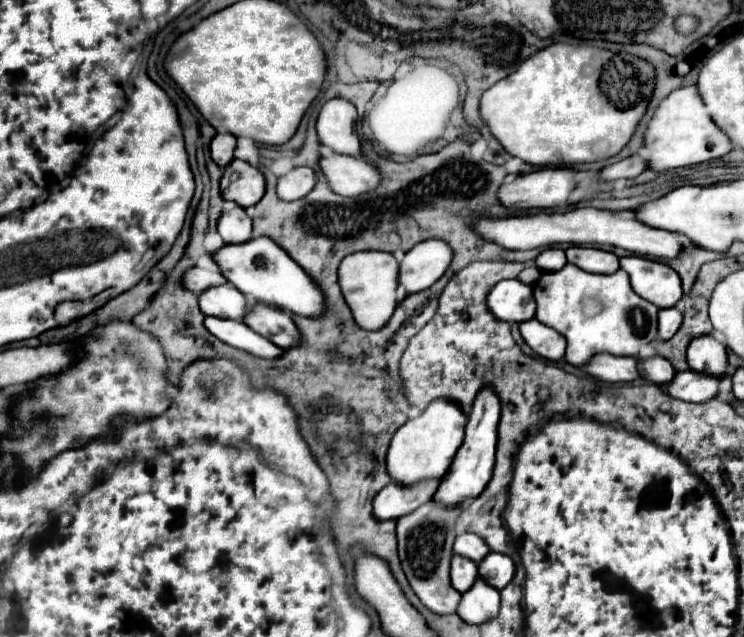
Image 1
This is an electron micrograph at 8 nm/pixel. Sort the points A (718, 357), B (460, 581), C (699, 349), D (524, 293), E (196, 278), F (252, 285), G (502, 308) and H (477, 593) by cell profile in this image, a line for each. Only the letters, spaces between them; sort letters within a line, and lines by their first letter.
A C
B
D G
E
F
H

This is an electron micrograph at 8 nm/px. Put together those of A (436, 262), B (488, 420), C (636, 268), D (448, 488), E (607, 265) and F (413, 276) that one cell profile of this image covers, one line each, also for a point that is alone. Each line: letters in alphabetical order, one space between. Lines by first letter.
A F
B D
C
E

